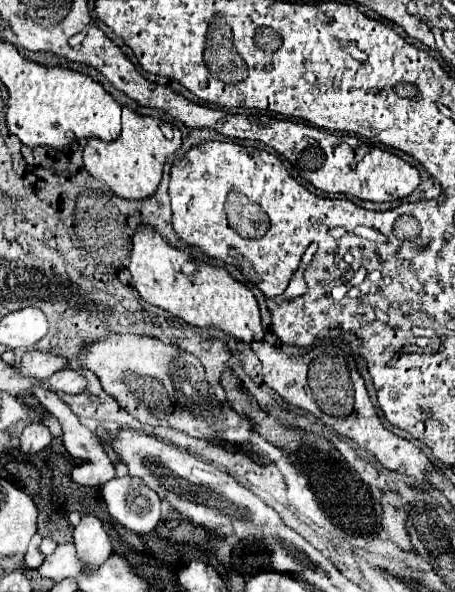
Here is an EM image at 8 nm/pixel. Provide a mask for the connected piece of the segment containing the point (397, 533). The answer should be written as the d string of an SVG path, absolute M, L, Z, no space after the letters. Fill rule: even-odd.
M386 492L382 496L382 528L386 530L388 538L398 544L404 552L414 552L414 546L410 542L408 530L406 530L406 510L402 506L402 500L398 492Z

